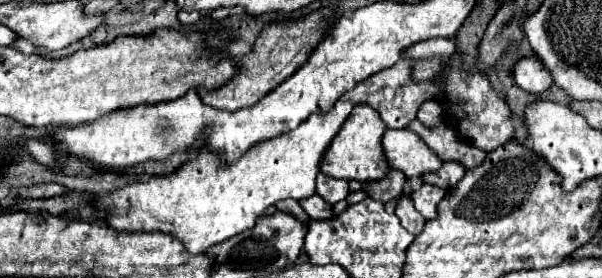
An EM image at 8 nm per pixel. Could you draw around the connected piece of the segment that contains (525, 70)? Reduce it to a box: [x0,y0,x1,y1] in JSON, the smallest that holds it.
[512,57,552,95]

